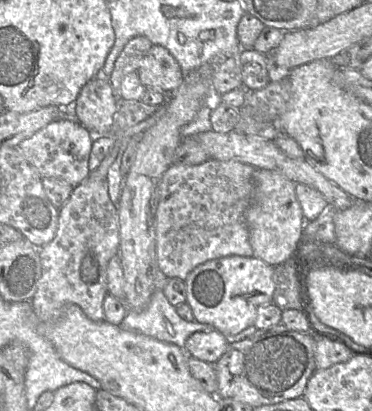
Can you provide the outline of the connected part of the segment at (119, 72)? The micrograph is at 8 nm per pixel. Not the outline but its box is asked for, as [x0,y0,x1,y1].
[109,36,152,99]

